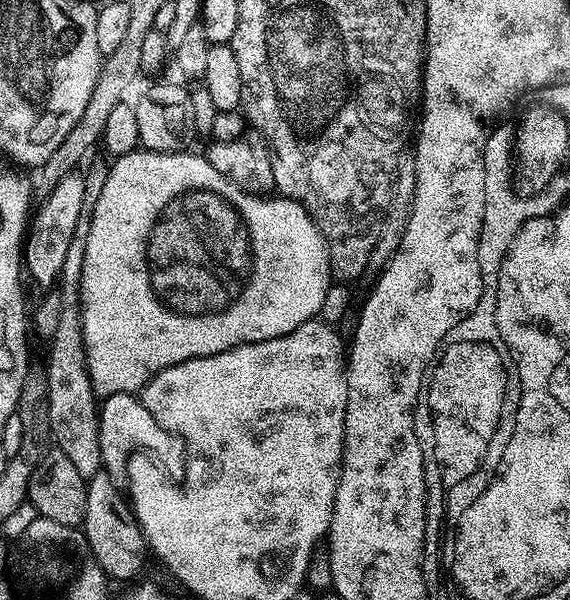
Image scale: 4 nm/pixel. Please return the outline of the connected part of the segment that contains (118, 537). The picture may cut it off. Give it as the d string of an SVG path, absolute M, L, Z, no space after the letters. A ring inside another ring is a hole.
M104 470L96 473L94 477L87 480L87 501L85 502L85 518L81 525L81 533L87 541L85 547L99 565L103 575L115 580L131 580L143 568L147 556L149 560L149 547L143 532L139 529L138 521L135 518L131 506L121 493L121 489L114 485L109 474Z

